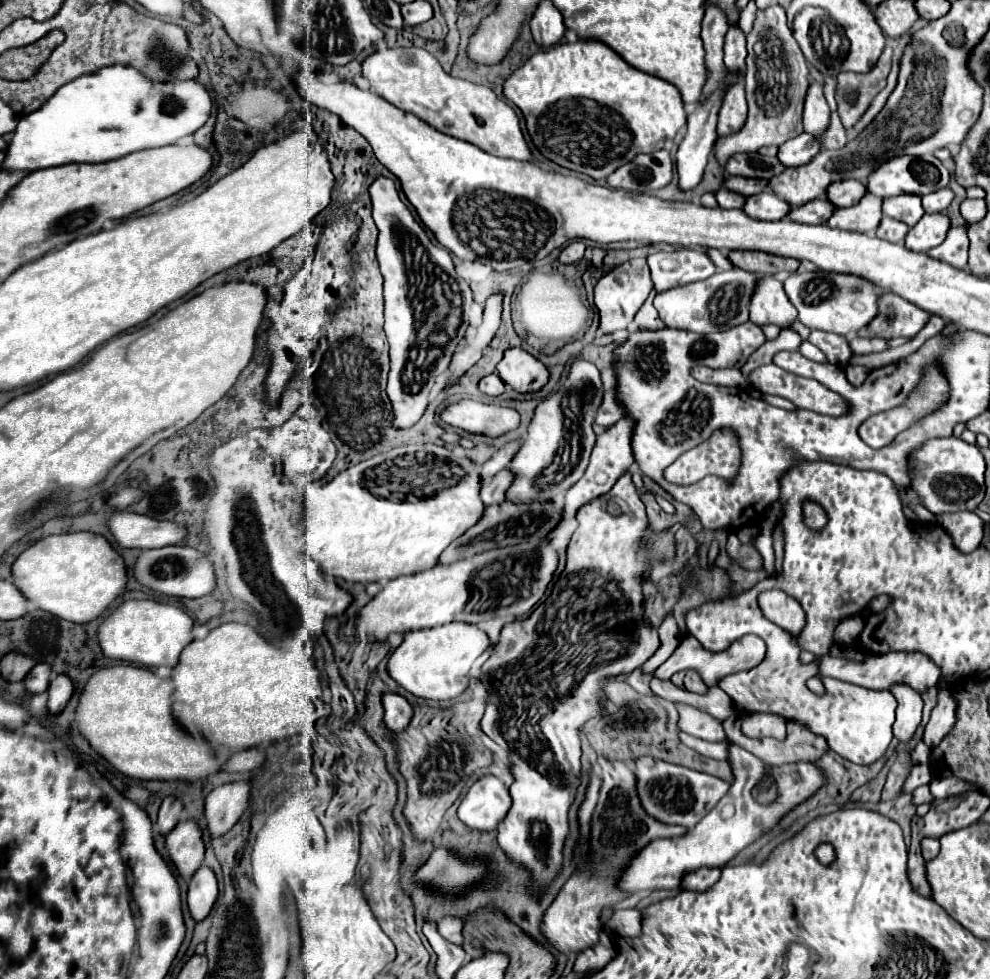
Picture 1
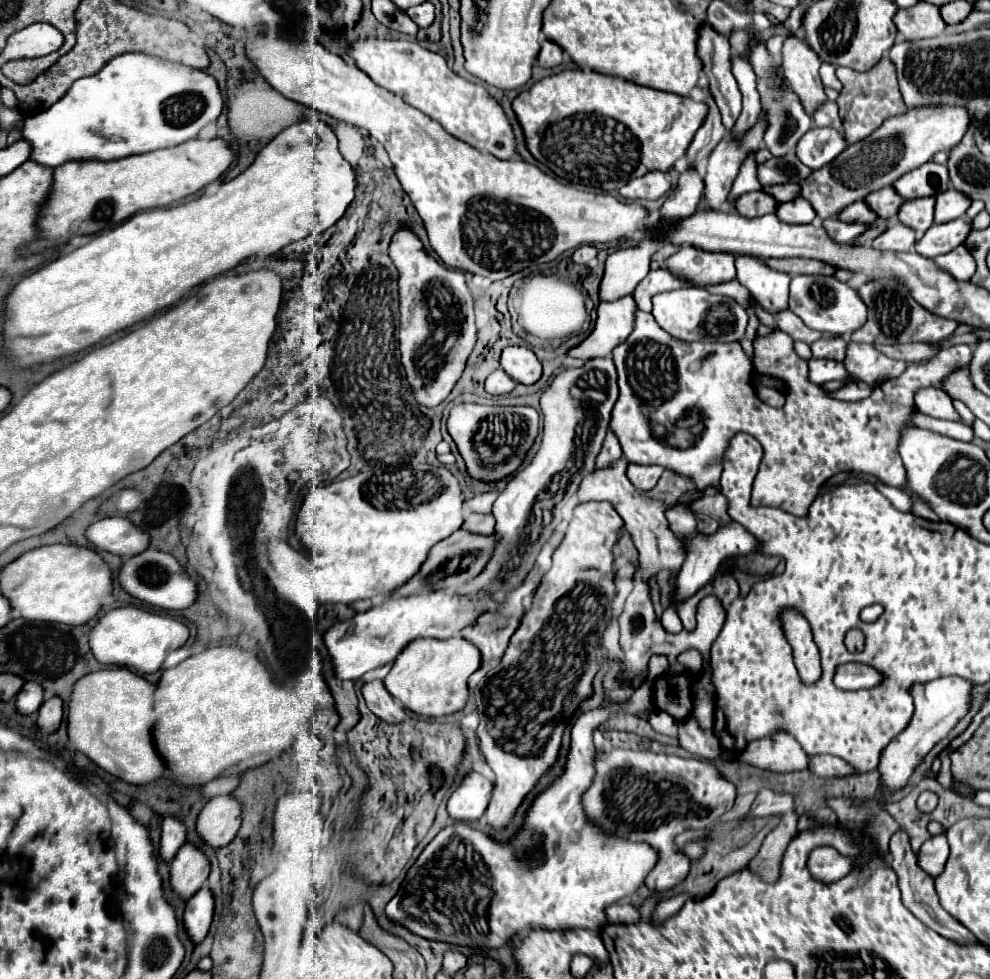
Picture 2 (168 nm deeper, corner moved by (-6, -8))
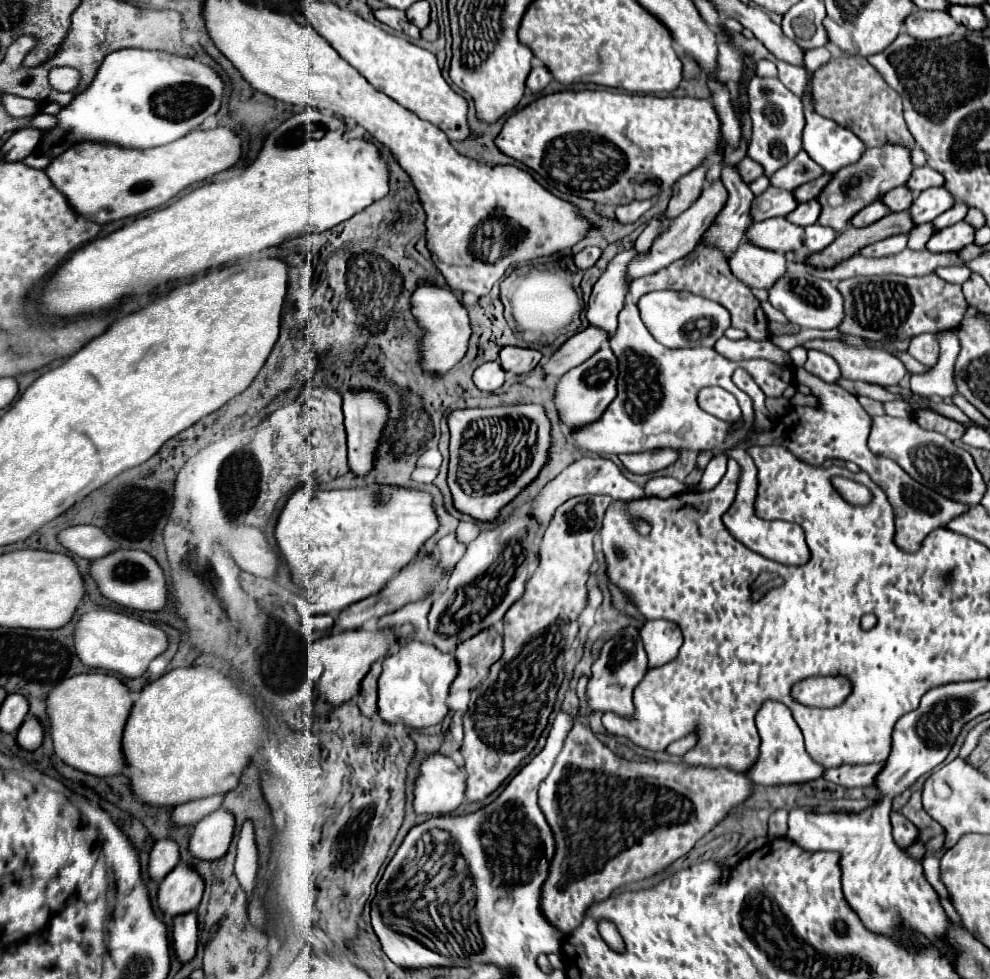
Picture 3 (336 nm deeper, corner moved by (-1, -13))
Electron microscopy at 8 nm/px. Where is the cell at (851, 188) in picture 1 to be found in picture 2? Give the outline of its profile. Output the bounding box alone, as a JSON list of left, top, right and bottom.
[865,187,903,219]

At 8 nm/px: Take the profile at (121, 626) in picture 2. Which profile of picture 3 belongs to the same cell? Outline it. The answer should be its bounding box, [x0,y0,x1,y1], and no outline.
[74,610,168,678]

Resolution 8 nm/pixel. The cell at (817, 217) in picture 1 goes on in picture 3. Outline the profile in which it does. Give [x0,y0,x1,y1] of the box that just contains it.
[850,200,888,228]

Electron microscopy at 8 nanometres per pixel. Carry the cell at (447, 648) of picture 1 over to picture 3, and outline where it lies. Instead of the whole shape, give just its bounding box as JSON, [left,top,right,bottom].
[378,640,458,728]

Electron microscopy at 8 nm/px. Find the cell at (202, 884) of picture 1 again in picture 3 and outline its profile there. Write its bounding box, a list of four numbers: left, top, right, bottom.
[174,912,198,962]

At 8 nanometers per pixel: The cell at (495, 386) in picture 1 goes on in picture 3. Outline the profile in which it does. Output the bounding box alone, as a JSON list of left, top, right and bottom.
[474,360,504,392]

